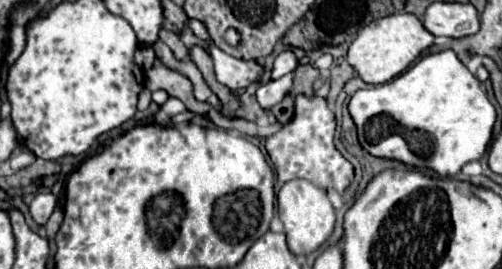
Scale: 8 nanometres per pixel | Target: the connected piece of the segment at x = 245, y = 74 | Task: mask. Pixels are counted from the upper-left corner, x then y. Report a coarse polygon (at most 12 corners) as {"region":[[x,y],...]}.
{"region":[[210,43],[220,83],[232,91],[262,75],[256,61],[242,61]]}

